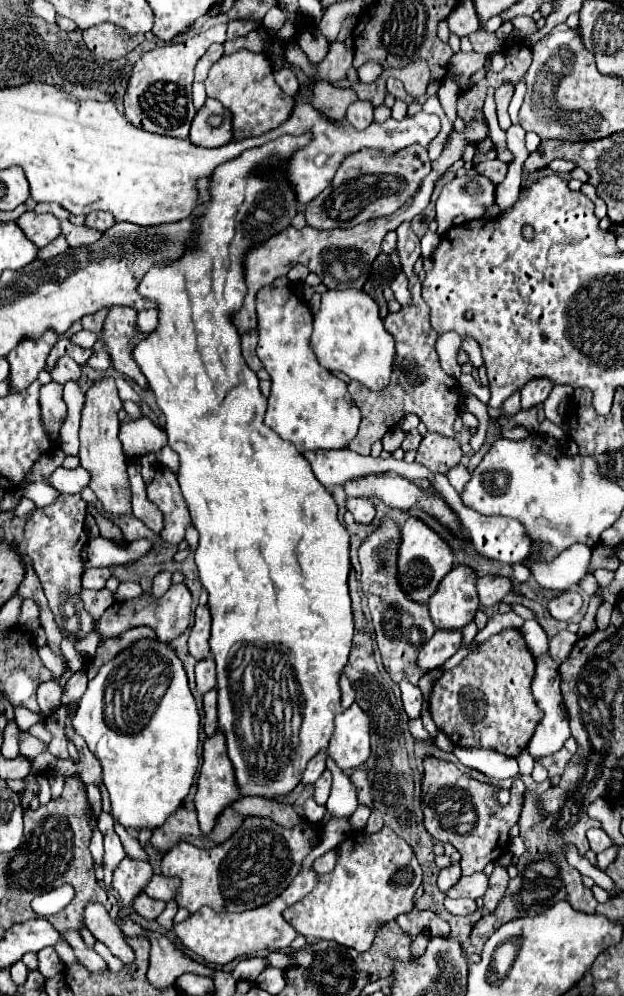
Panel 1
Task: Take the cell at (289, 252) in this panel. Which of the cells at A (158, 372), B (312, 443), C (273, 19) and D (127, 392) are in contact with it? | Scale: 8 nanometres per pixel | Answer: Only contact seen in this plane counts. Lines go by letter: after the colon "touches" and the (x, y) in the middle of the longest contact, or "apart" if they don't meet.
A: touches (245, 276)
B: touches (256, 298)
C: apart
D: apart

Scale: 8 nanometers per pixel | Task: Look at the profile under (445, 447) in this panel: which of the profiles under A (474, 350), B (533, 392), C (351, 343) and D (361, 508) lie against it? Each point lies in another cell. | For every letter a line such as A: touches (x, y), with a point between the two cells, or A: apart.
A: apart
B: apart
C: apart
D: apart

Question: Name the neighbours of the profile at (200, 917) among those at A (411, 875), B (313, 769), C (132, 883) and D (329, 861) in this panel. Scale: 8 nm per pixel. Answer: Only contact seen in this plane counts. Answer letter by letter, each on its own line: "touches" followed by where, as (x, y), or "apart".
A: touches (296, 902)
B: apart
C: apart
D: touches (315, 870)

